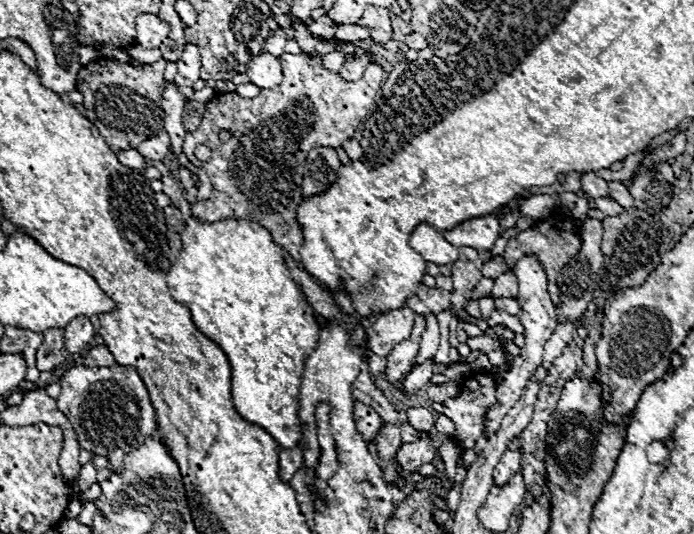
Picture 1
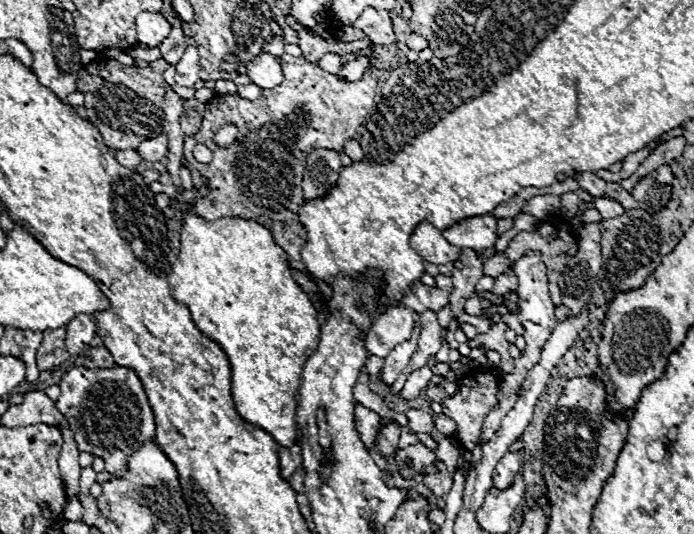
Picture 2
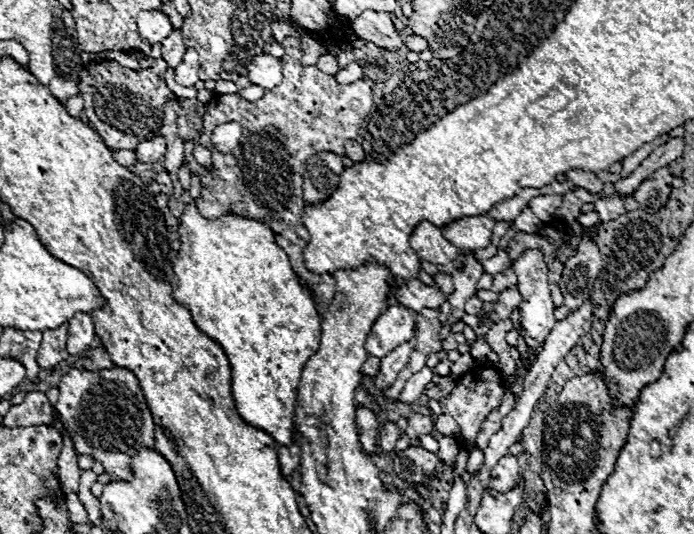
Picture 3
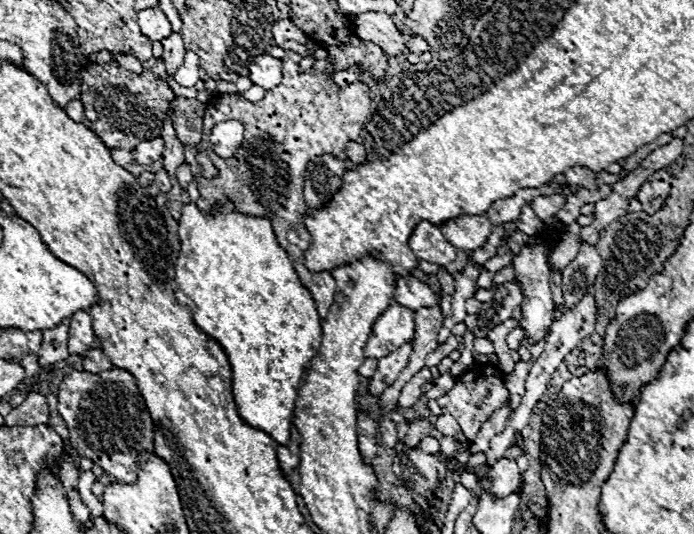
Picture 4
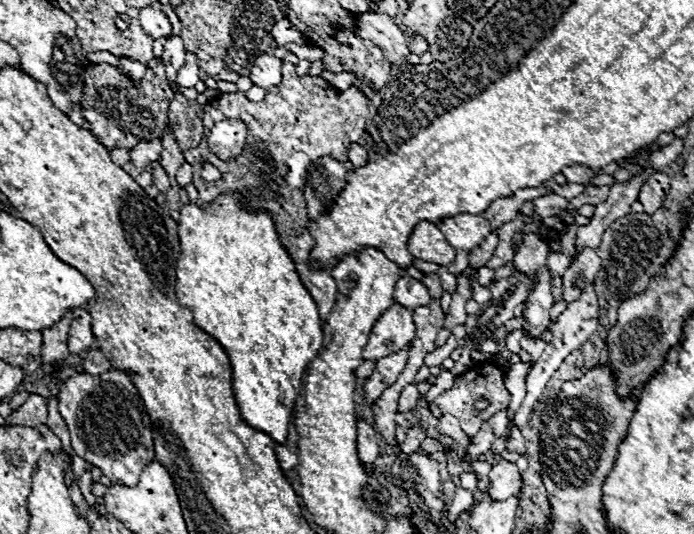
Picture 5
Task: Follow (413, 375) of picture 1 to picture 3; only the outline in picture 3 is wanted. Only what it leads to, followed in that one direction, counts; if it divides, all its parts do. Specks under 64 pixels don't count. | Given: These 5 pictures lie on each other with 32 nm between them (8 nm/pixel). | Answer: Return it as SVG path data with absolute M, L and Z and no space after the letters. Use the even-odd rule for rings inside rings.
M424 366L422 370L418 370L414 376L410 376L410 380L406 382L406 386L404 386L404 390L400 392L400 400L404 402L404 404L410 404L410 402L414 402L422 392L424 392L424 388L426 388L426 384L432 380L432 370L428 368L428 366Z

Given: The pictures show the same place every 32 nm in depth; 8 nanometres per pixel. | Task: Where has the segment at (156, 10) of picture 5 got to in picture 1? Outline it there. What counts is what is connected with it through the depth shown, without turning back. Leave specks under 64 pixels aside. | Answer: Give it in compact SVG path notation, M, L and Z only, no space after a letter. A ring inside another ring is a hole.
M142 14L142 16L138 16L136 24L138 24L136 40L144 48L150 48L150 50L158 48L162 44L162 40L168 36L168 26L156 14Z

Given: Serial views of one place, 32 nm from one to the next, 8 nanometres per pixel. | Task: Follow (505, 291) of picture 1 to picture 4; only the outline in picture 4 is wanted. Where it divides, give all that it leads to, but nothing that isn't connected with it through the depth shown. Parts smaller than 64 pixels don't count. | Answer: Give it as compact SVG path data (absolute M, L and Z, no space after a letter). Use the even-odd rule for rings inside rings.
M506 266L504 270L500 270L500 272L494 274L494 286L492 286L492 288L498 288L500 284L506 284L506 282L510 282L510 280L514 280L514 278L516 278L514 268L512 268L512 266Z

